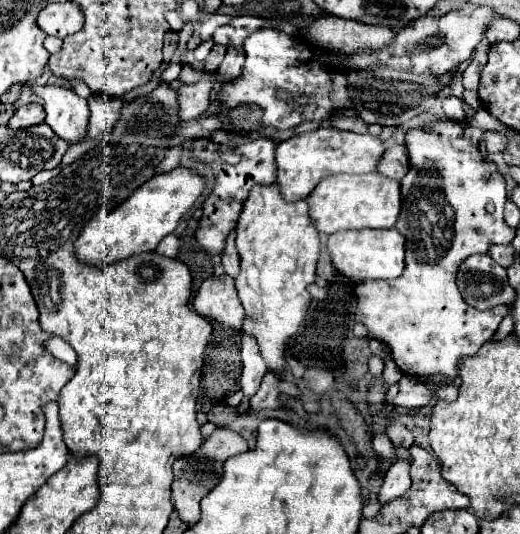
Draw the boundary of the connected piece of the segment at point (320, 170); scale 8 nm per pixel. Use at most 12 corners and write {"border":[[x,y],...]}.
{"border":[[318,127],[278,143],[286,201],[336,173],[374,173],[386,147],[370,133]]}

